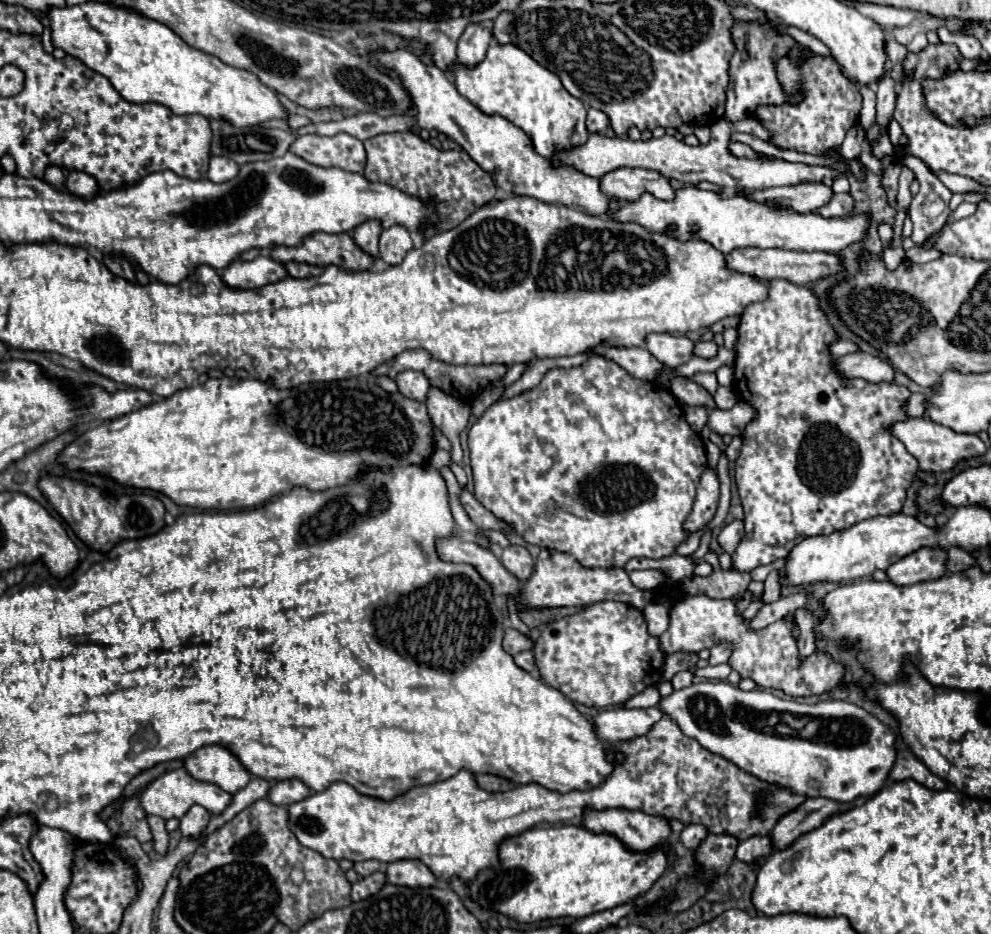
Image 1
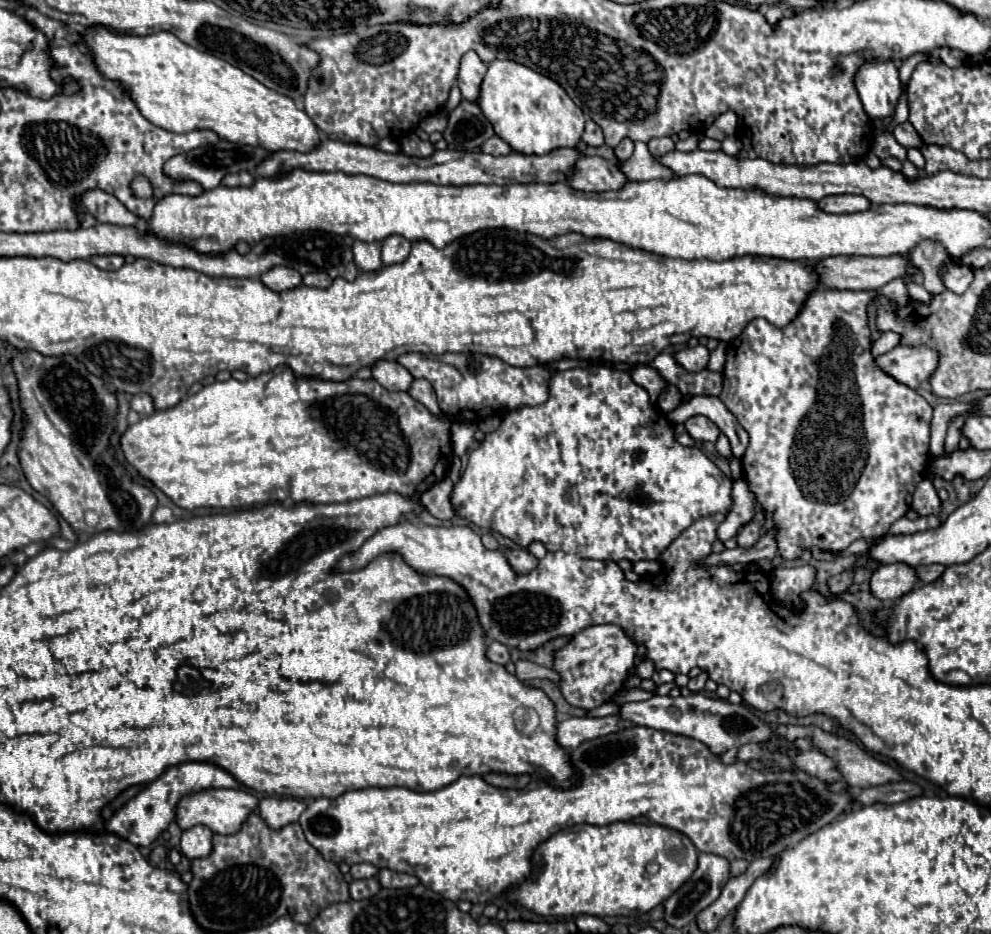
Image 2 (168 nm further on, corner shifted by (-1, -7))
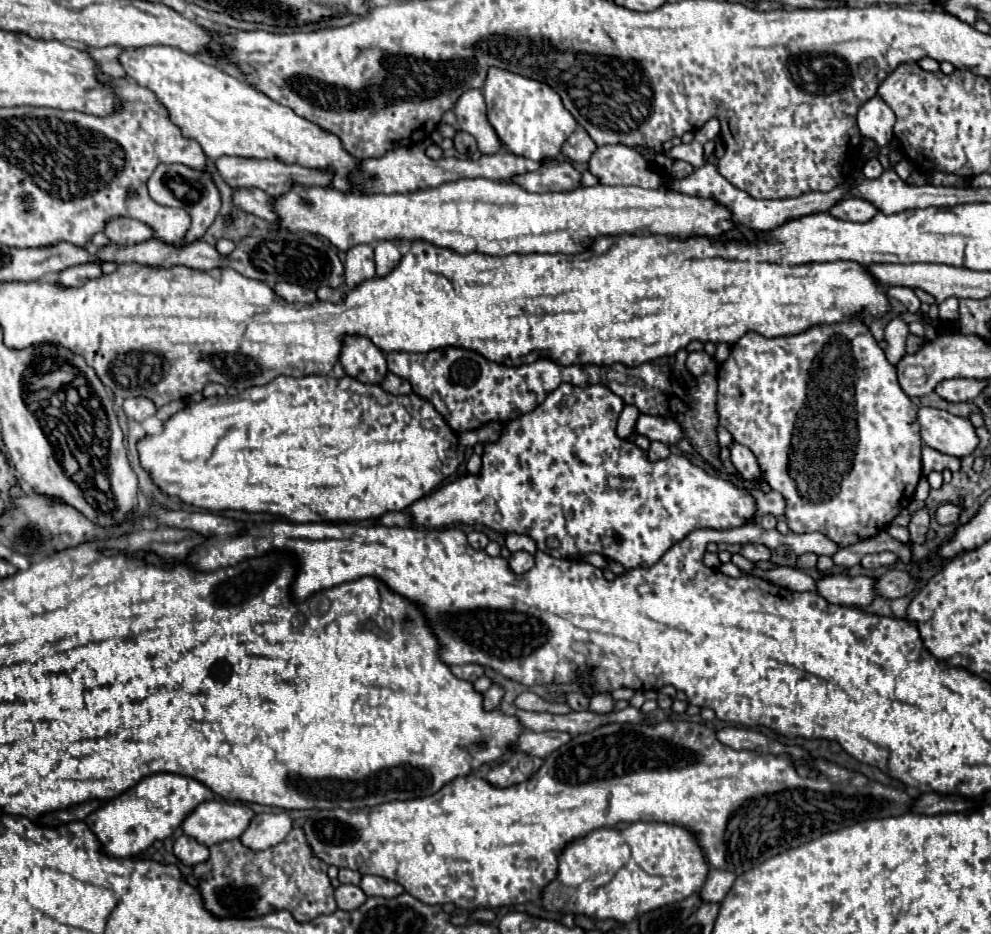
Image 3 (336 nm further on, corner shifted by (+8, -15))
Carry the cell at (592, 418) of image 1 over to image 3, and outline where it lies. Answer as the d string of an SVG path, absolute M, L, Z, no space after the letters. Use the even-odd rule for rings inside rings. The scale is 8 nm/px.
M562 383L532 413L502 425L500 439L484 445L482 469L478 475L460 475L456 481L442 485L438 491L412 503L408 511L416 515L416 525L422 527L448 527L456 523L484 525L502 537L512 533L530 535L536 541L538 551L558 559L582 559L590 553L600 553L606 559L622 563L628 571L652 567L692 529L740 527L752 517L752 497L732 481L708 475L684 455L650 461L648 453L634 441L620 439L616 435L616 425L622 409L624 401L602 383ZM550 535L560 539L560 549L546 547Z

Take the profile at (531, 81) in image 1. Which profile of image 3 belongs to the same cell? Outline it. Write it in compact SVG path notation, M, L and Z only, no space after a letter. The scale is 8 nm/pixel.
M490 67L482 95L488 105L490 125L494 127L502 147L514 155L522 155L532 161L556 159L562 153L562 145L576 129L576 119L572 119L556 91L552 91L546 83Z

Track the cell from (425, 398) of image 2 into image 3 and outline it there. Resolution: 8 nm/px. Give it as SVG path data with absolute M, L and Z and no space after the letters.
M388 373L386 379L382 381L382 389L388 391L388 393L392 393L392 395L406 395L406 393L412 393L410 383L408 383L406 379L400 379L400 377L392 375L392 373Z

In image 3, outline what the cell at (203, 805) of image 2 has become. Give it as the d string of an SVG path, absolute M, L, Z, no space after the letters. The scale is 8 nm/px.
M204 801L184 819L182 829L198 843L210 847L238 839L246 831L252 817L254 811L244 803Z

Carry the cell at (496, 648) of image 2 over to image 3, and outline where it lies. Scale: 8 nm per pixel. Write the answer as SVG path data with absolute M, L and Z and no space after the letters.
M466 663L466 665L452 665L450 667L452 673L460 679L466 679L466 681L476 681L478 677L484 675L484 667L482 665L476 665L476 663Z

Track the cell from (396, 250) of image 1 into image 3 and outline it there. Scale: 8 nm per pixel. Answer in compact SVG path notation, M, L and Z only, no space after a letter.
M378 241L374 245L374 261L376 261L376 275L388 275L400 263L400 251L394 241Z

